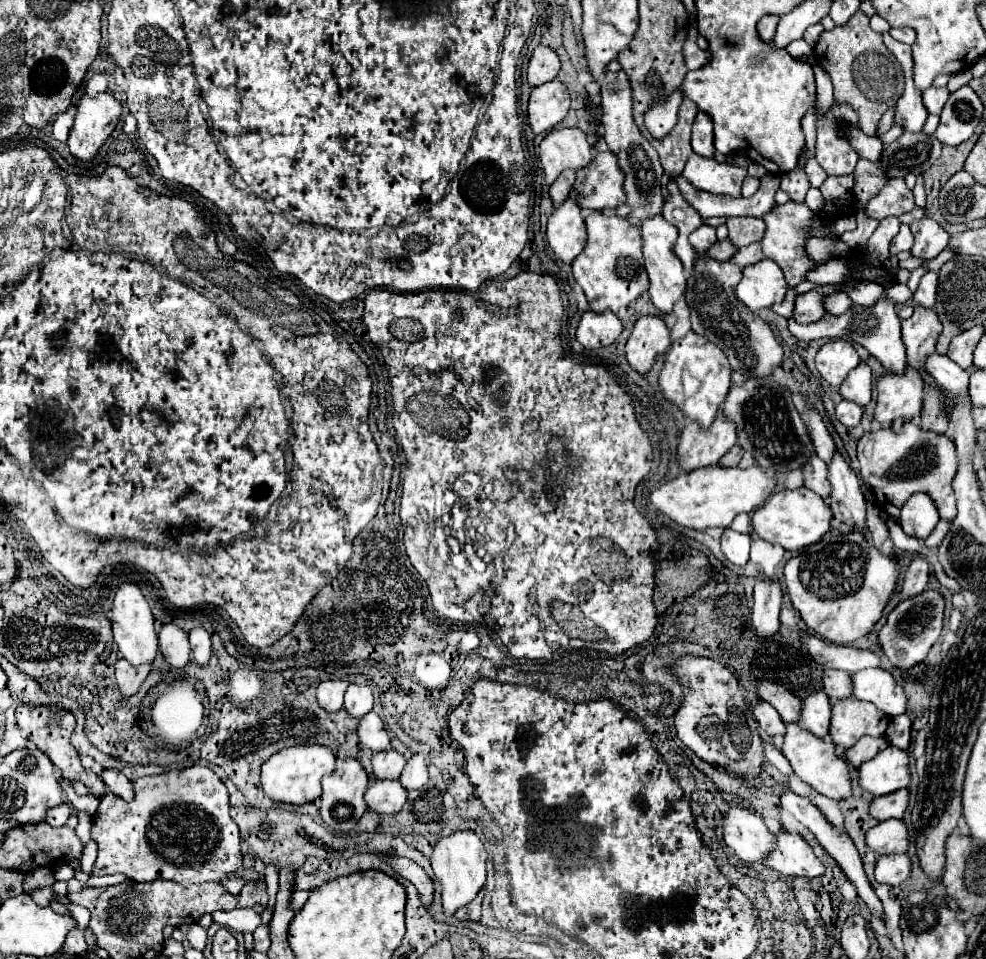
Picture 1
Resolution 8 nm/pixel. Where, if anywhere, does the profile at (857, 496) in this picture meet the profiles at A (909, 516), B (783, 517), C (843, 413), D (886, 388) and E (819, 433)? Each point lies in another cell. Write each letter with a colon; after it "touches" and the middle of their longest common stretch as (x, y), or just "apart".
A: apart
B: touches (830, 508)
C: apart
D: apart
E: touches (833, 457)

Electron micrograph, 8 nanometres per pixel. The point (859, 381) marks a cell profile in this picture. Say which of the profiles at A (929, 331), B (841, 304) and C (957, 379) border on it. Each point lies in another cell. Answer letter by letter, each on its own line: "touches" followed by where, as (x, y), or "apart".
A: apart
B: apart
C: apart

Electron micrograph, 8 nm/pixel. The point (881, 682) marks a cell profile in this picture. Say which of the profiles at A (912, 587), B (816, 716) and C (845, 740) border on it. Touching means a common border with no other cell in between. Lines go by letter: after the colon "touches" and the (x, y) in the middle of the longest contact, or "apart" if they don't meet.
A: apart
B: apart
C: touches (872, 703)

